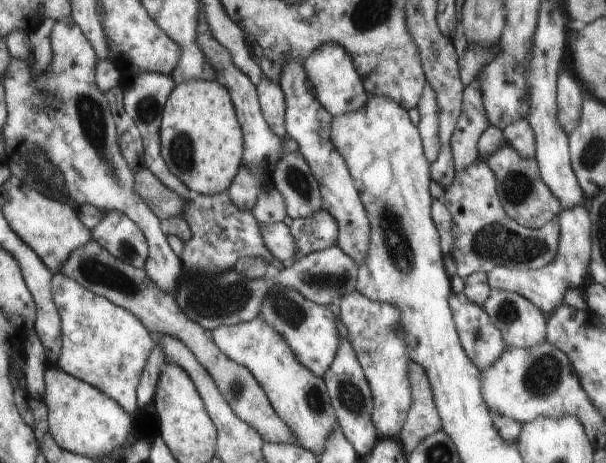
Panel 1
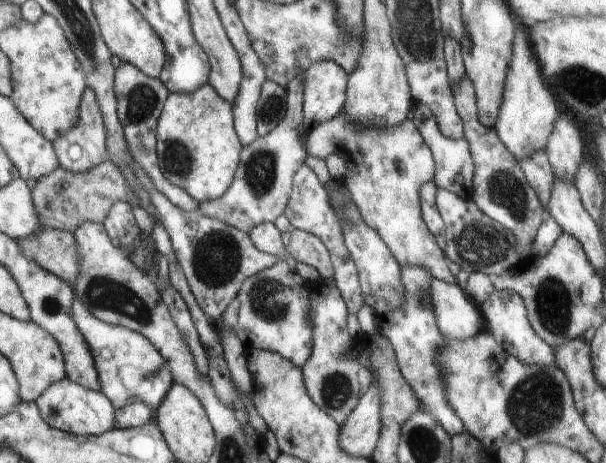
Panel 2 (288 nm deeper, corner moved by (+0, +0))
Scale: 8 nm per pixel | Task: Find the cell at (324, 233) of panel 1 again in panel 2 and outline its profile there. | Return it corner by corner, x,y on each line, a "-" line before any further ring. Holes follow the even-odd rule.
135,162
135,166
137,166
139,180
147,186
147,190
151,194
151,202
157,208
159,218
161,218
167,234
171,236
175,256
183,268
183,274
191,286
191,290
193,290
193,296
195,296
199,308
207,314
207,318
211,322
219,324
229,302
237,298
237,294
241,290
239,286
243,284
245,278
249,278
261,270
273,266
275,262
283,260
283,254
291,254
295,262
303,262
303,264
313,266
321,274
321,280
333,280
335,278
331,254
329,254
327,246
321,242
321,238
317,238
315,234
309,234
303,230
293,230
291,240
281,254
277,254
277,256
265,254
265,252
255,248
255,244
247,232
241,232
241,230
221,222
221,220
203,216
199,210
185,212
183,208
175,206
165,194
155,190
151,178
145,174
145,170
137,162

